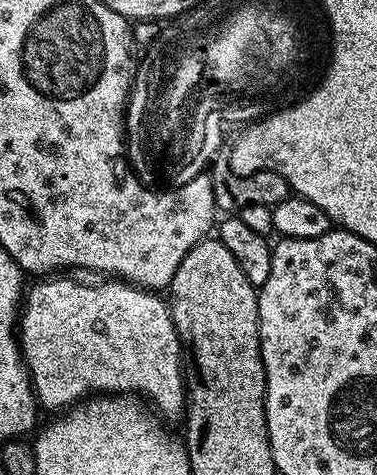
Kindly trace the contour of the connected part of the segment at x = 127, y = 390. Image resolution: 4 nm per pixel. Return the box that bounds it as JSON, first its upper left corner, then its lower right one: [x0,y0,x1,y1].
[16,277,187,420]

